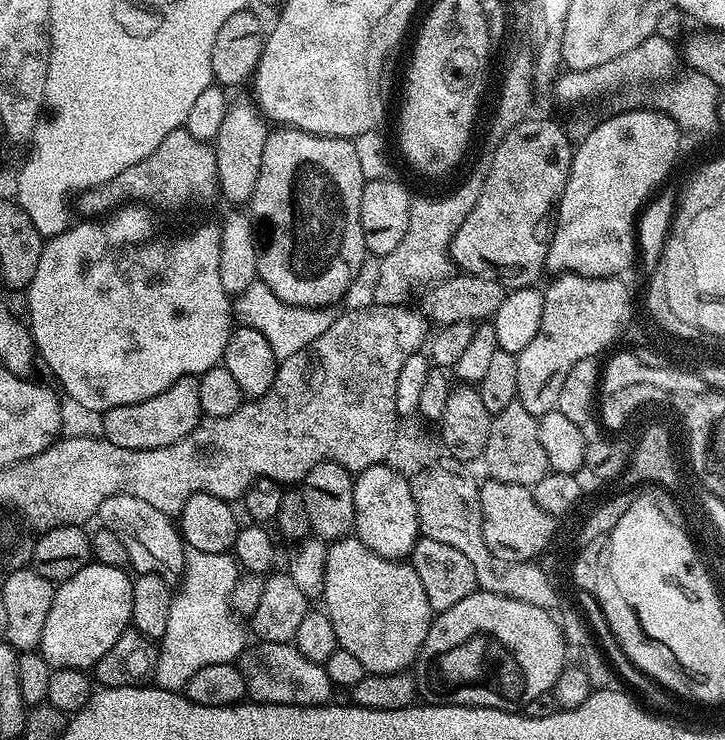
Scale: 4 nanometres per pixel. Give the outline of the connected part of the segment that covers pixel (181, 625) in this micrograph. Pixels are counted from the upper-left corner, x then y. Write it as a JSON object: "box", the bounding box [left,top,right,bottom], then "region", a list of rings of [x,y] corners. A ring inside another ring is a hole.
{"box":[154,551,250,692],"region":[[[189,551],[185,555],[184,588],[172,596],[166,632],[159,638],[160,659],[154,677],[157,687],[168,692],[183,691],[203,667],[233,663],[243,655],[250,636],[245,625],[243,628],[239,624],[241,621],[234,611],[236,581],[241,575],[242,569],[235,555],[228,552],[206,554]]]}

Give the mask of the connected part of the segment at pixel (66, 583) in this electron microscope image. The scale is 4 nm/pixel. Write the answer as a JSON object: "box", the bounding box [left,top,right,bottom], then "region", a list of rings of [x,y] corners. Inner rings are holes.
{"box":[39,562,133,669],"region":[[[90,562],[78,574],[69,580],[59,581],[50,614],[46,617],[46,630],[42,630],[39,651],[52,668],[95,669],[96,663],[103,658],[106,650],[118,642],[123,632],[129,631],[132,623],[131,596],[133,577],[127,576],[124,568],[115,568],[109,564]]]}

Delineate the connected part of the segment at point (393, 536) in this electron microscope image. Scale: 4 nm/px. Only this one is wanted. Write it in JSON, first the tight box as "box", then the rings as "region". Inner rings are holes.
{"box":[354,464,420,560],"region":[[[375,464],[362,470],[354,480],[354,535],[374,554],[387,560],[399,560],[412,555],[412,547],[420,536],[420,519],[416,513],[416,499],[408,479],[391,464]]]}

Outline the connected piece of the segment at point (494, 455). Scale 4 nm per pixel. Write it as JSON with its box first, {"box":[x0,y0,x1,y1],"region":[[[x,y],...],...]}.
{"box":[482,400,550,488],"region":[[[519,400],[510,402],[506,410],[493,415],[482,464],[488,467],[487,475],[491,479],[527,488],[542,482],[542,478],[548,475],[550,469],[546,450],[542,450],[542,442],[538,438],[538,417],[530,414],[530,410],[526,410],[526,406],[522,406]]]}

